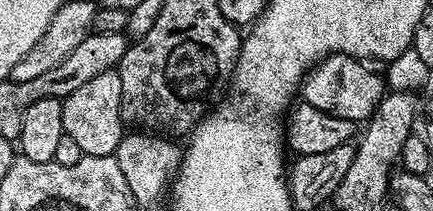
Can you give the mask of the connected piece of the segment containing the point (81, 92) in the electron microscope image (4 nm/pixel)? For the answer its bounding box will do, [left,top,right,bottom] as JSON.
[62,70,125,155]

